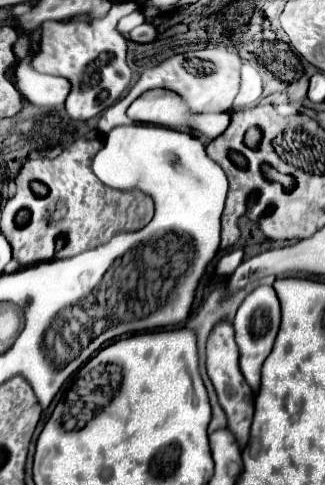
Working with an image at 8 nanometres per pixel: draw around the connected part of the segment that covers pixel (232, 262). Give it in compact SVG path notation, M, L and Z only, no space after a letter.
M234 249L234 251L226 253L226 255L222 255L222 257L218 259L218 263L216 263L216 275L220 275L220 277L232 275L232 271L240 265L242 255L244 255L242 249Z

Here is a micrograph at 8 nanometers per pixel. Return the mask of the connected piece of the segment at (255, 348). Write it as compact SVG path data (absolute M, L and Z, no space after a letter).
M260 285L242 301L242 305L238 307L236 317L234 317L236 343L240 349L240 371L254 393L258 393L258 389L260 389L260 369L262 369L264 359L272 351L278 327L280 327L280 303L274 293L274 287Z

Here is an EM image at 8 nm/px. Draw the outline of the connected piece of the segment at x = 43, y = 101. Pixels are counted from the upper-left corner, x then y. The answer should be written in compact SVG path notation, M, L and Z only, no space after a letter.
M24 57L18 63L14 87L28 103L40 107L64 105L70 93L70 83L64 77L50 77L34 71L30 57Z

